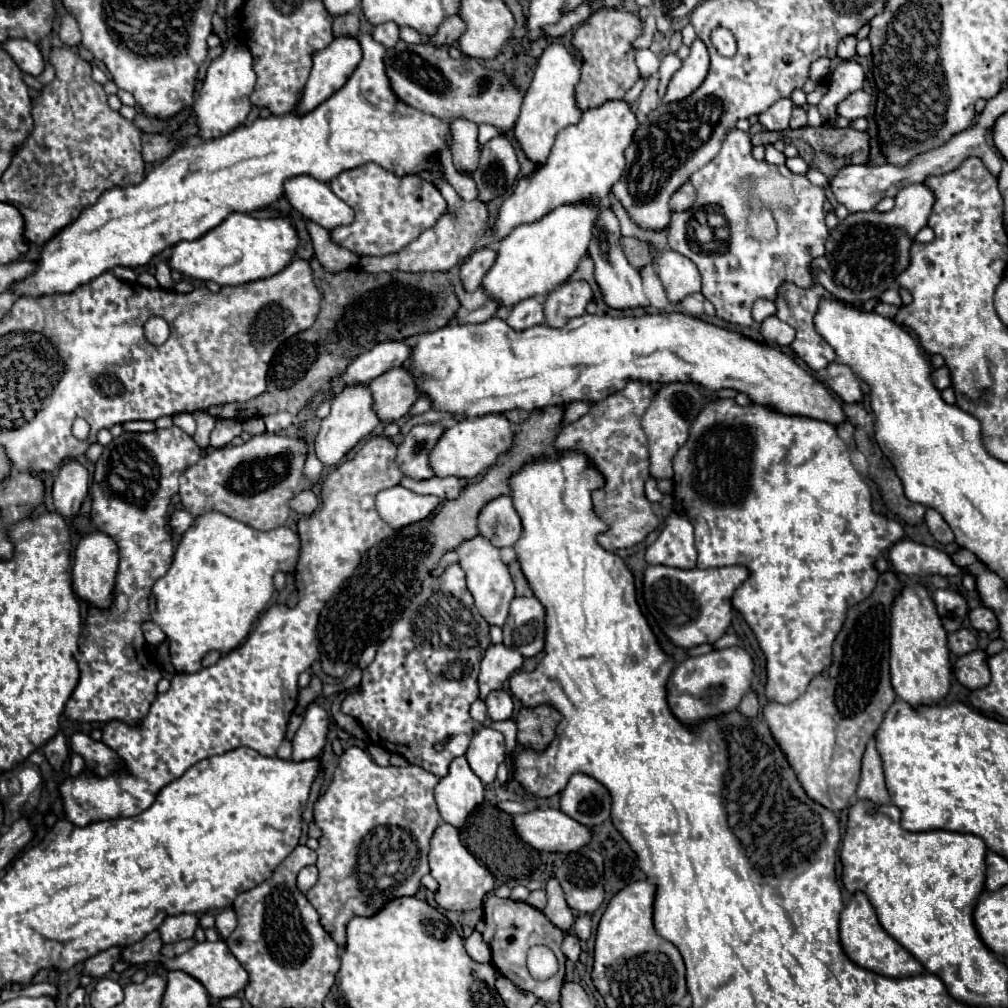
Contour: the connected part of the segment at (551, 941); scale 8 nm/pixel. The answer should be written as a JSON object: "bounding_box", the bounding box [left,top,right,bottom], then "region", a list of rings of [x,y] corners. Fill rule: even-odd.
{"bounding_box":[484,894,568,1002],"region":[[[490,894],[486,900],[484,900],[484,924],[486,924],[486,930],[484,930],[484,942],[490,946],[492,950],[492,966],[508,980],[512,980],[518,988],[522,988],[524,992],[530,992],[534,994],[536,998],[544,1000],[544,1002],[558,1002],[560,998],[560,988],[564,984],[564,962],[566,962],[566,956],[562,954],[560,946],[562,946],[562,940],[566,938],[568,932],[564,932],[562,928],[554,926],[538,908],[526,904],[526,902],[516,902],[516,900],[504,900],[504,898],[498,898],[494,894]],[[534,944],[544,944],[548,946],[556,958],[558,958],[558,964],[560,964],[560,970],[544,980],[544,982],[538,982],[530,976],[528,968],[526,968],[526,952],[530,946]]]}

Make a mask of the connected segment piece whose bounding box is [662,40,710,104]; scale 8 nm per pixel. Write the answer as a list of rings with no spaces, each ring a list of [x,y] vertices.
[[[696,40],[690,46],[690,56],[684,60],[682,68],[672,76],[662,102],[666,102],[666,104],[678,102],[678,100],[684,100],[686,96],[690,96],[692,92],[696,92],[698,86],[702,84],[702,80],[706,78],[708,68],[710,68],[708,50],[700,40]]]

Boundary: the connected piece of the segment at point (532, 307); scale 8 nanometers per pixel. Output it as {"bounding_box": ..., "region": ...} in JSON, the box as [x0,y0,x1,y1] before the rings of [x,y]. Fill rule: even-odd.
{"bounding_box":[506,298,546,330],"region":[[[526,298],[522,302],[518,302],[508,320],[506,320],[514,330],[526,330],[526,328],[532,328],[532,326],[538,326],[538,324],[544,324],[546,322],[546,316],[544,316],[544,302],[542,298]]]}

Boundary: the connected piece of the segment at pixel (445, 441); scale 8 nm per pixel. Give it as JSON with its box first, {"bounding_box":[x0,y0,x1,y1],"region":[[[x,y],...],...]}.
{"bounding_box":[430,414,514,478],"region":[[[488,414],[478,416],[474,420],[462,420],[456,422],[452,428],[448,428],[434,450],[430,452],[430,466],[436,476],[456,476],[456,478],[474,478],[478,474],[484,474],[506,448],[510,448],[510,440],[514,440],[512,424],[502,414]]]}

